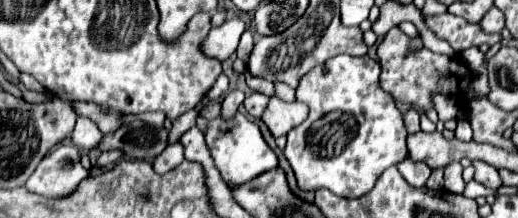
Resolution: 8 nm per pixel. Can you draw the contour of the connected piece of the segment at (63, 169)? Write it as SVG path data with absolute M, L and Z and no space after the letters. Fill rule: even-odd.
M61 144L41 160L25 188L47 198L59 198L71 194L87 174L79 162L79 148Z

